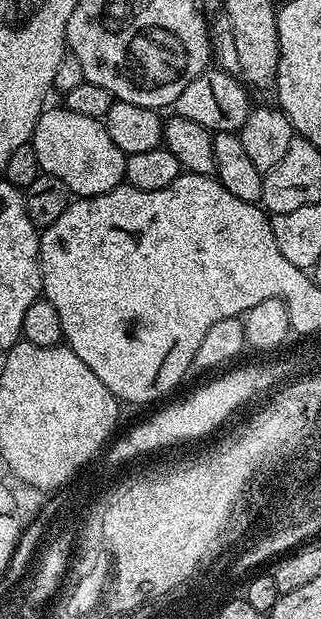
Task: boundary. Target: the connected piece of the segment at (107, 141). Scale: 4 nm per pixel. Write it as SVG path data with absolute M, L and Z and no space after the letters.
M63 105L52 107L41 112L31 140L42 172L59 177L77 197L102 195L122 186L127 156L111 141L111 133L107 133L104 122L83 117L83 113L71 113Z

